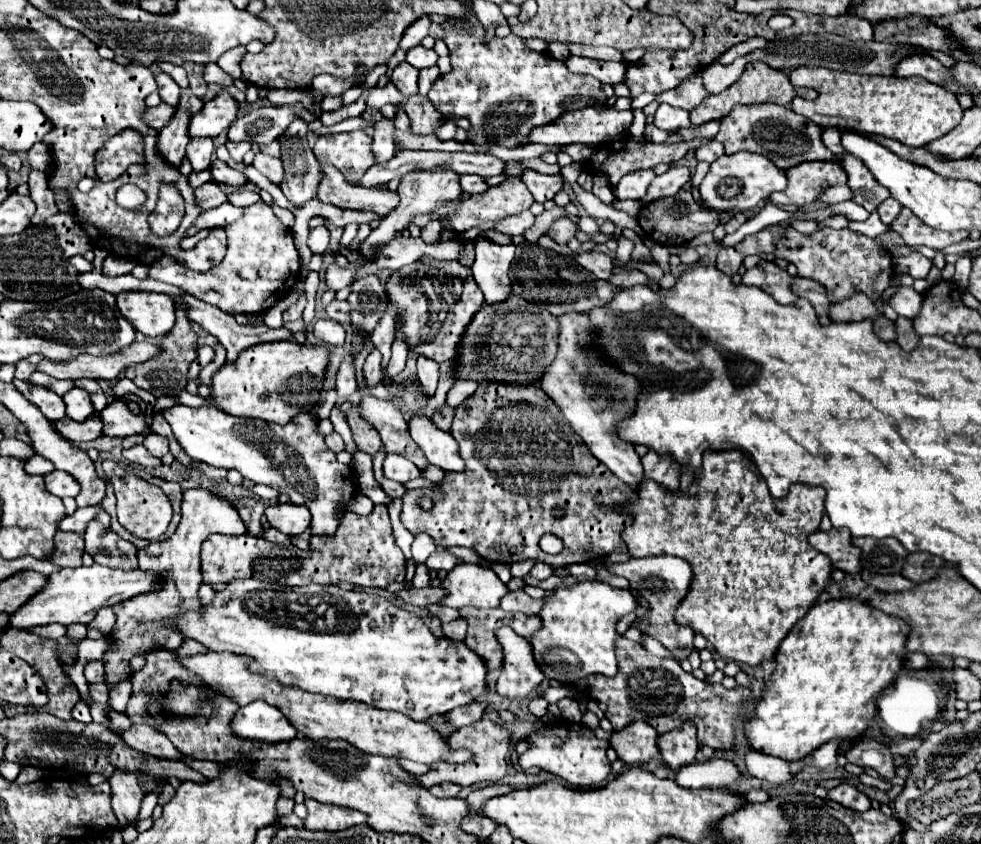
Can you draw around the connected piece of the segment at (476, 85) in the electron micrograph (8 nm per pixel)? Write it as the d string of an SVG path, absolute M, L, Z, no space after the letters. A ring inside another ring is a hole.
M446 31L444 43L450 49L450 61L452 61L452 71L446 75L440 75L430 93L428 99L432 101L434 107L444 117L466 117L472 123L470 129L470 139L484 145L484 143L502 143L508 147L524 145L524 139L528 137L528 131L534 125L548 125L554 119L558 119L562 113L570 109L582 109L588 107L594 101L604 101L606 97L600 91L600 81L594 79L592 75L574 75L570 73L562 61L556 61L548 53L538 53L526 47L526 39L510 33L504 39L492 39L488 45L482 45L482 33L456 33L456 31ZM564 97L578 97L572 105L564 107L562 99Z

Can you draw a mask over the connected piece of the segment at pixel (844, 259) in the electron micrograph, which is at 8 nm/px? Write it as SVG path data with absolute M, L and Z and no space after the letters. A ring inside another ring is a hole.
M774 225L768 229L772 233L774 255L794 263L798 275L820 281L826 285L828 293L832 295L832 303L838 303L850 297L856 291L870 295L872 299L880 299L894 275L894 263L888 251L876 245L874 239L852 231L852 229L832 229L822 227L810 235L796 231L792 225Z

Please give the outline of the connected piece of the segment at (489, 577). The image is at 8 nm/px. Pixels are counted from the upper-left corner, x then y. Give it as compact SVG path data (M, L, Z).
M460 563L452 571L448 571L446 579L442 581L442 587L448 591L448 597L440 605L448 605L454 609L460 609L464 605L472 607L500 607L500 599L508 593L508 587L498 579L498 575L490 567L482 565L470 565L470 563Z

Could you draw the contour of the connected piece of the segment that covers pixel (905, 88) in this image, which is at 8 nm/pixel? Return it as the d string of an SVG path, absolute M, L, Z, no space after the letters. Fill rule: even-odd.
M796 67L790 73L790 83L794 87L812 87L818 91L814 101L802 97L792 101L792 109L816 125L884 135L898 139L908 147L924 147L930 141L940 139L958 127L962 119L962 107L958 107L954 93L920 77L898 79L884 75L856 75L826 67Z

